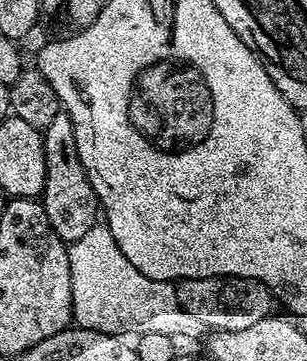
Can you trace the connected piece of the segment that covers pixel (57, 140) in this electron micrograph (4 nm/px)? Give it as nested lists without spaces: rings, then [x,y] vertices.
[[[58,110],[52,125],[44,128],[42,140],[46,176],[40,202],[44,213],[48,213],[48,221],[52,229],[56,229],[56,237],[60,237],[63,243],[71,245],[80,241],[99,222],[98,198],[88,181],[88,173],[80,161],[80,153],[76,151],[76,129],[65,111]]]

